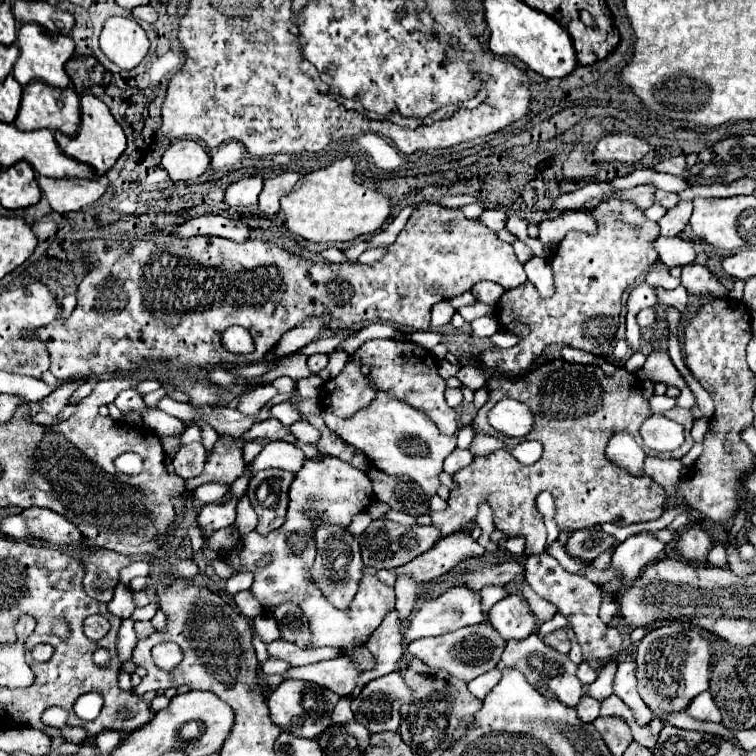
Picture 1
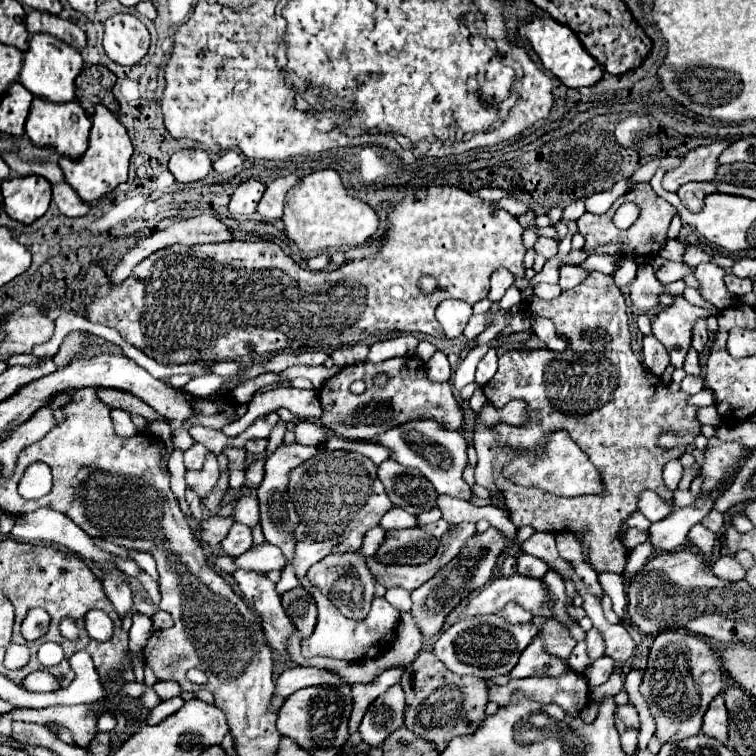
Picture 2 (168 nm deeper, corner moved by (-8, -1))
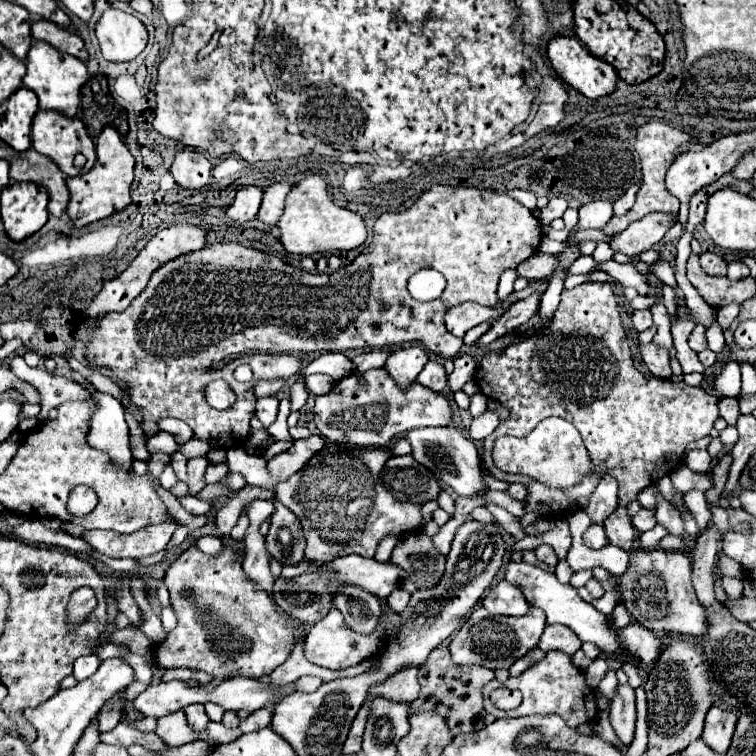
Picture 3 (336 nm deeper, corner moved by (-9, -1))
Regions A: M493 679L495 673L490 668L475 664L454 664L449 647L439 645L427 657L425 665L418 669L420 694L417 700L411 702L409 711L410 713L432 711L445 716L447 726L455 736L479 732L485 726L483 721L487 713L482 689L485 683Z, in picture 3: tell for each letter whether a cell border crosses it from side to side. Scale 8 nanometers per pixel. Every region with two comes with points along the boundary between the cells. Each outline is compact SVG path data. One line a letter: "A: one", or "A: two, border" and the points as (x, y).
A: one

